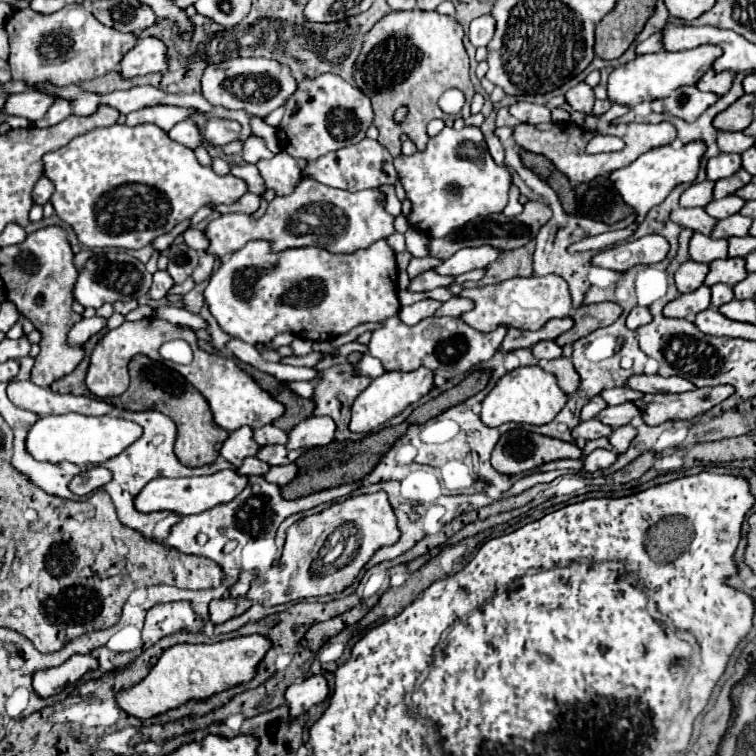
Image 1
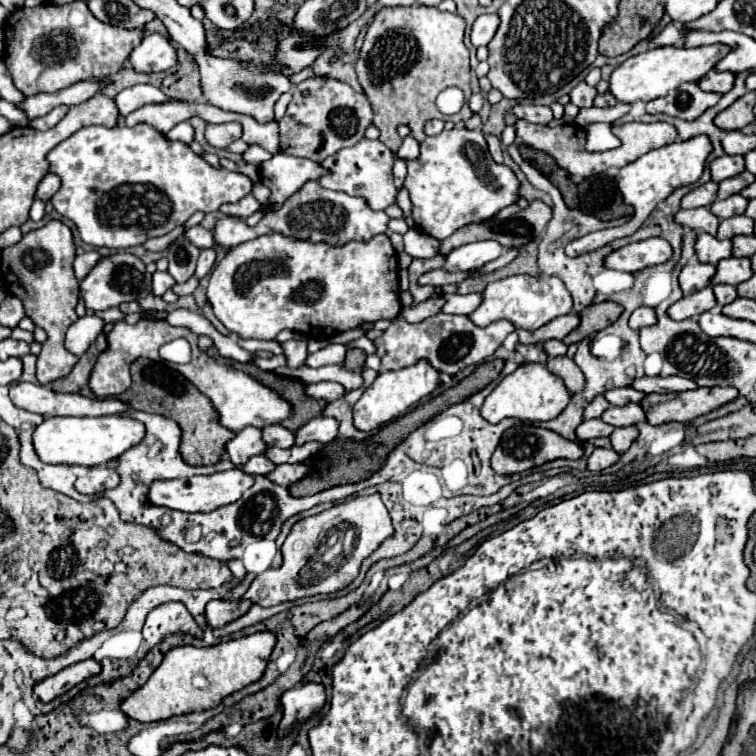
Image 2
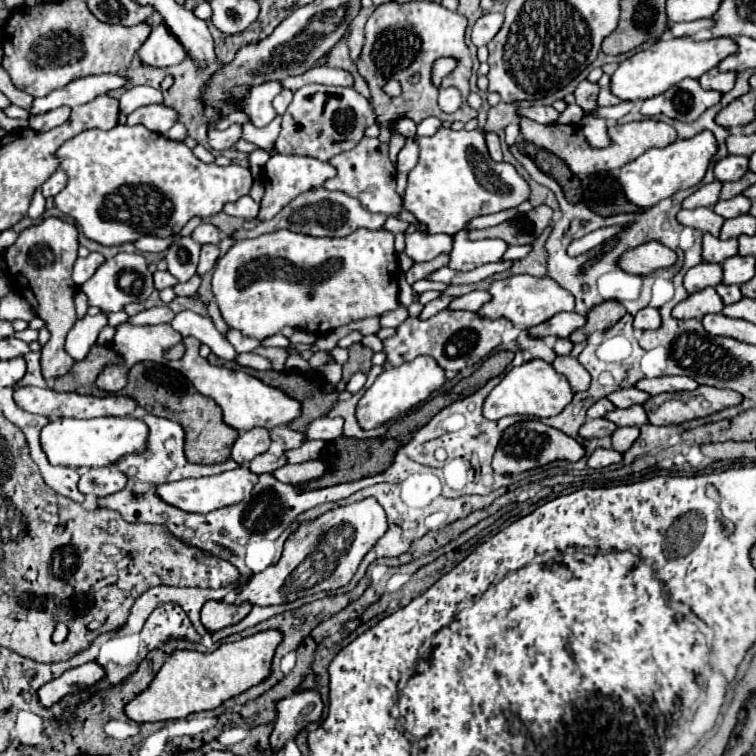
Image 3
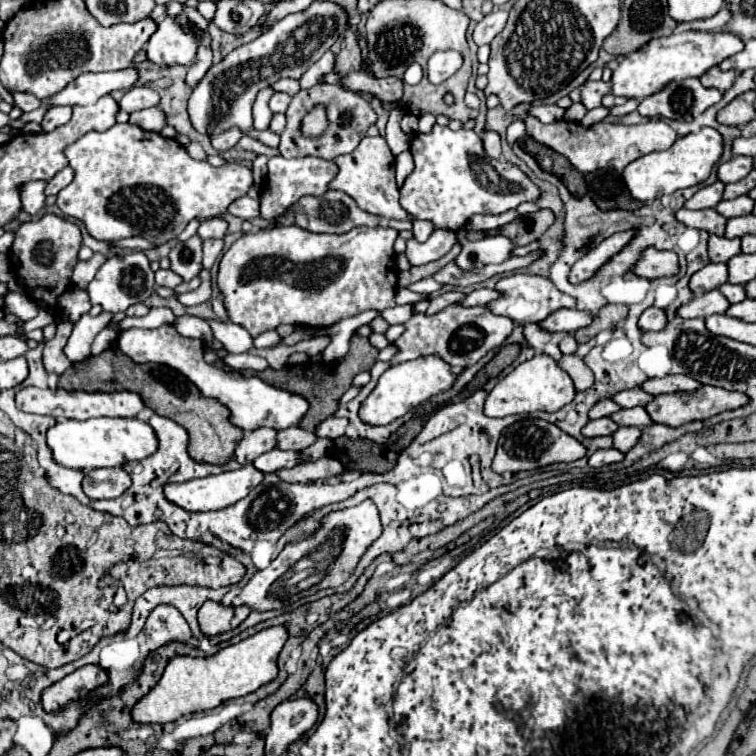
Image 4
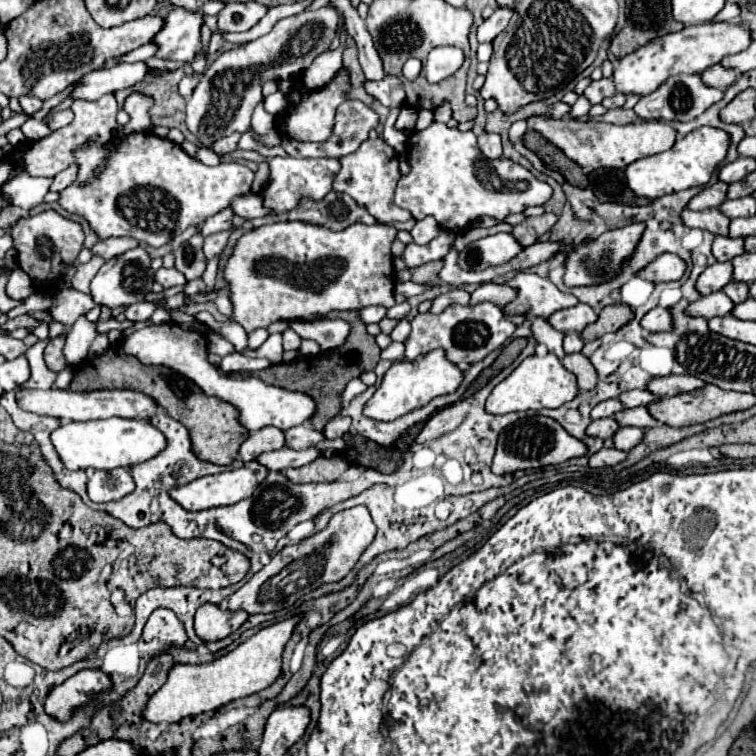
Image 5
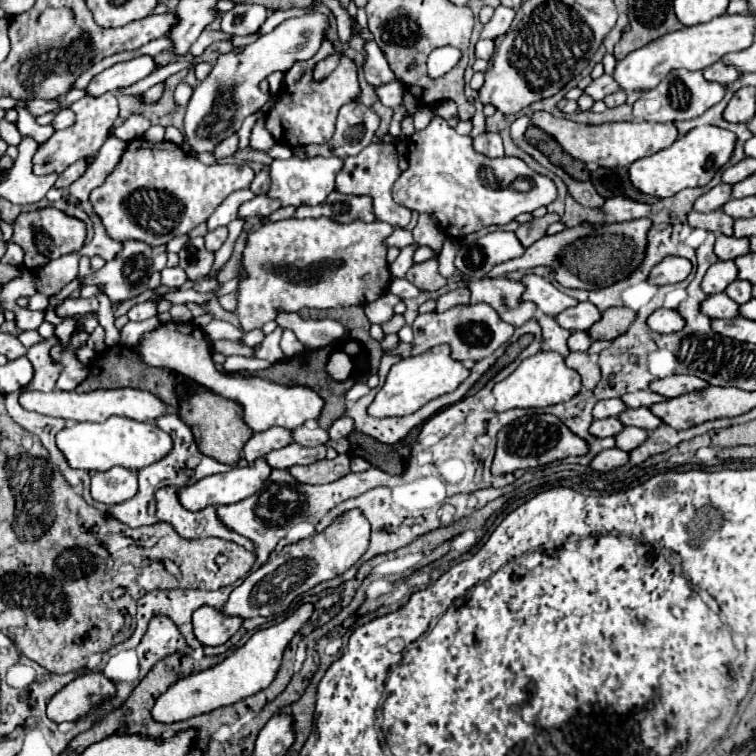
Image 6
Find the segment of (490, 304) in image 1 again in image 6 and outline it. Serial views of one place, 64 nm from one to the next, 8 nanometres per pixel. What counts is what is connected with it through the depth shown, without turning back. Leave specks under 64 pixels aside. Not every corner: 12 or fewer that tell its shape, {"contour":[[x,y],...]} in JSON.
{"contour":[[524,276],[522,298],[548,316],[578,304],[540,276]]}

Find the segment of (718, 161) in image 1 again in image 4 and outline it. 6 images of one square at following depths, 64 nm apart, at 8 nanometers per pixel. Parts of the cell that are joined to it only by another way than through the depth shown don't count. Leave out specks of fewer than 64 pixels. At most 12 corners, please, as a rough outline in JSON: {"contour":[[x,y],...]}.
{"contour":[[734,156],[720,164],[718,180],[742,180],[754,170],[752,158]]}

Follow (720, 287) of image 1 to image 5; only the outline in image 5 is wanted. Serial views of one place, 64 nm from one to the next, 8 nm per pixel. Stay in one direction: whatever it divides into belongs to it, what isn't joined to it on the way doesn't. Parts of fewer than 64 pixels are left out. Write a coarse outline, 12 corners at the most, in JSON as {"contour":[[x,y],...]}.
{"contour":[[730,282],[724,292],[734,304],[750,296],[746,282]]}

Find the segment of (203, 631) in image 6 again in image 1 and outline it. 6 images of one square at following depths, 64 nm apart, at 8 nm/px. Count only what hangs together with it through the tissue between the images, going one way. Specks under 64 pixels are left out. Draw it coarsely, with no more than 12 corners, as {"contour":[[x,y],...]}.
{"contour":[[236,600],[210,602],[210,622],[224,624],[236,616]]}

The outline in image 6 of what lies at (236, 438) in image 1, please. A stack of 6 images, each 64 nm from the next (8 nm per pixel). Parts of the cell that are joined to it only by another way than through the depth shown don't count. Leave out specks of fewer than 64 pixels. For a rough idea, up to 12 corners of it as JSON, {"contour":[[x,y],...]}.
{"contour":[[290,430],[256,432],[244,446],[244,458],[254,462],[272,450],[288,446]]}

